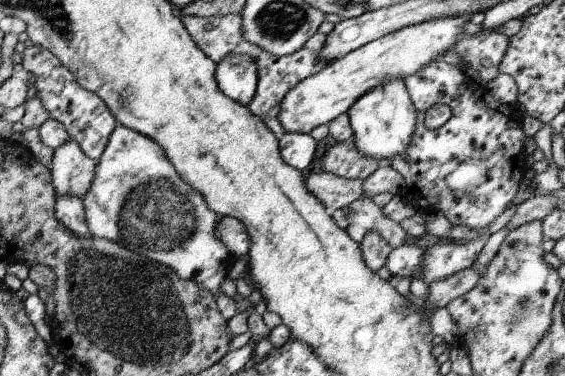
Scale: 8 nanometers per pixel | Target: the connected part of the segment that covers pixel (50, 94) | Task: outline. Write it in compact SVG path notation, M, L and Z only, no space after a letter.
M25 47L18 72L30 75L30 83L35 87L35 95L41 101L49 118L61 123L69 137L77 143L83 154L93 161L99 159L111 131L116 127L115 119L105 103L96 95L82 89L75 77L49 51L41 47Z

